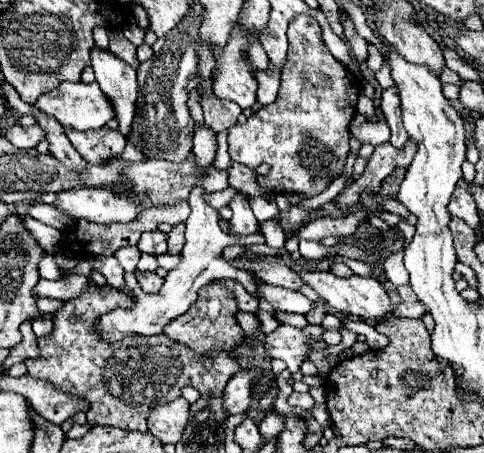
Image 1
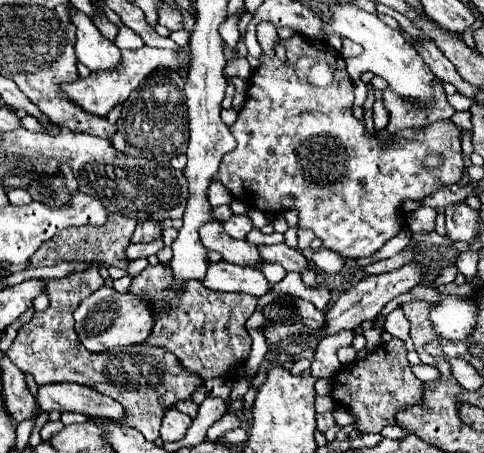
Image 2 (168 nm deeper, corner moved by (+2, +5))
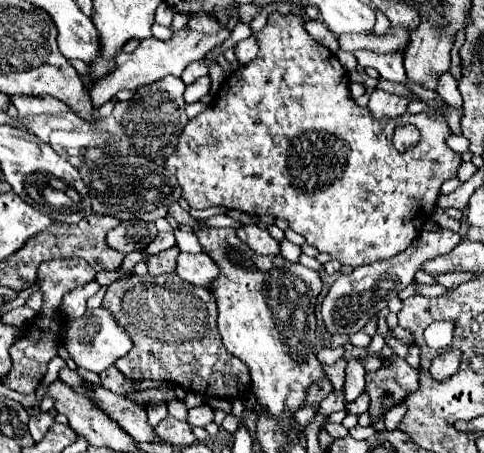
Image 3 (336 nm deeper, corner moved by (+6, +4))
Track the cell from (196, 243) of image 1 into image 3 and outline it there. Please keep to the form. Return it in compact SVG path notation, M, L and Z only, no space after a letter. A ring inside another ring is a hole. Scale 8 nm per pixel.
M102 307L84 313L84 317L68 321L64 325L62 331L62 341L66 351L70 353L70 357L74 359L78 369L88 369L94 373L102 373L104 369L108 369L110 365L114 365L114 361L122 355L126 355L130 351L130 337L126 337L126 331L118 327L118 323L112 319L112 315L108 311L104 311Z

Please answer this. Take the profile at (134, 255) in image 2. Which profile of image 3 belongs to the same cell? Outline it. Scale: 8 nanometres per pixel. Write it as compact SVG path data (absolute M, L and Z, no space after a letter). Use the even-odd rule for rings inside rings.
M170 231L170 233L158 233L156 239L144 249L144 253L148 253L148 255L156 255L156 253L160 253L160 251L164 251L164 249L174 247L174 245L176 245L176 237L174 237L172 231Z

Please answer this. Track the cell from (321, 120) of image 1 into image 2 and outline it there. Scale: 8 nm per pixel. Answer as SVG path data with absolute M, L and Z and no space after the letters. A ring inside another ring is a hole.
M262 22L258 26L258 42L262 46L262 56L260 56L260 66L252 72L250 76L250 88L246 92L246 104L244 108L240 110L238 114L238 120L230 126L230 132L232 136L236 138L236 148L232 152L228 152L224 158L222 158L222 164L220 164L220 170L218 170L218 176L216 180L222 182L226 186L226 190L240 202L248 204L248 206L254 206L262 212L282 212L282 210L288 210L288 208L296 208L298 210L298 218L300 218L300 228L310 228L318 238L322 238L324 242L324 248L328 250L334 250L338 252L340 256L344 258L362 258L362 256L372 256L376 250L382 248L382 244L386 240L390 240L392 236L396 236L402 228L404 228L404 214L400 210L400 204L404 200L422 200L424 196L430 196L432 192L448 186L448 184L454 184L454 182L460 182L462 180L462 172L464 172L464 160L462 160L462 148L460 148L460 130L448 120L440 120L440 122L434 122L430 124L428 128L424 130L408 130L406 134L398 134L394 136L392 144L386 148L386 146L380 146L376 142L376 138L372 136L366 136L366 128L364 128L364 122L356 120L354 114L352 114L352 100L354 100L354 84L352 84L352 78L350 74L346 72L346 62L344 58L340 56L340 52L336 52L328 42L320 42L320 40L310 40L302 34L294 34L292 38L284 40L284 46L286 46L286 62L280 62L276 56L274 56L274 44L276 44L278 36L276 36L276 28L268 22ZM426 152L442 152L442 156L446 156L446 168L442 168L442 172L438 172L438 176L430 176L430 172L422 172L422 156L426 156Z

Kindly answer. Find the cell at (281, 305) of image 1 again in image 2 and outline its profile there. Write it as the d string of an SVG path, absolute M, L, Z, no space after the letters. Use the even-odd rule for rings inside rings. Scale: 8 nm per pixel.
M210 262L206 272L206 280L202 280L208 288L222 292L244 292L250 296L264 296L270 290L266 276L256 268L242 268L226 262Z

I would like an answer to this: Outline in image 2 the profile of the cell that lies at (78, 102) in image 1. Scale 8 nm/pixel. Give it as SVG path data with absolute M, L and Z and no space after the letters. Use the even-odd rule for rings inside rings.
M142 46L138 50L122 50L122 68L114 68L114 72L92 72L88 78L78 78L76 82L62 84L62 92L68 96L70 102L80 106L84 112L94 116L106 116L112 108L120 106L130 92L142 82L146 74L150 74L156 68L174 68L178 70L178 58L172 50L160 50Z

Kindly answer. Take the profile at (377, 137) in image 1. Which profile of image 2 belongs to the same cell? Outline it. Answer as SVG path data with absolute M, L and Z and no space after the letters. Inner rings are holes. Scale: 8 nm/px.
M376 100L374 102L374 126L376 130L382 130L386 128L386 124L388 124L388 110L384 108L382 100Z

